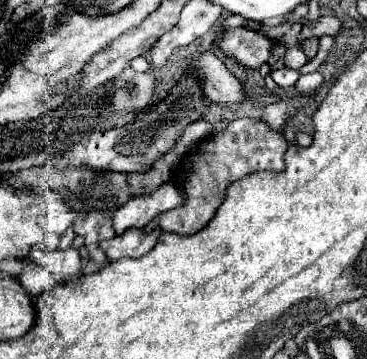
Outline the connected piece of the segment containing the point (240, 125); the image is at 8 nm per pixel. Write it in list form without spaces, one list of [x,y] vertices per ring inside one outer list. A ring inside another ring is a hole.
[[[239,118],[229,122],[223,132],[213,132],[211,136],[199,140],[189,148],[185,158],[181,158],[181,166],[175,170],[173,178],[169,180],[181,194],[185,196],[185,204],[181,208],[167,210],[153,220],[153,226],[175,232],[175,234],[195,234],[199,232],[215,214],[219,204],[223,202],[225,188],[257,170],[275,170],[281,172],[283,154],[287,150],[287,140],[281,132],[269,130],[265,122],[253,118]],[[185,164],[185,168],[183,168]]]

